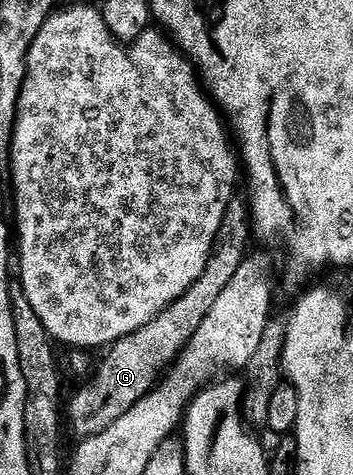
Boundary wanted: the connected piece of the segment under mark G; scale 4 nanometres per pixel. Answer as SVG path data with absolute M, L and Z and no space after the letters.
M234 199L228 204L228 210L222 219L222 227L218 227L218 235L214 235L214 247L210 251L206 271L202 271L202 275L192 284L190 291L186 291L177 301L170 303L170 307L163 309L155 319L143 325L137 333L126 335L111 346L105 352L108 354L105 355L104 362L97 369L95 366L94 372L84 381L86 382L85 385L73 395L72 402L69 405L67 402L66 425L67 428L68 425L72 428L72 433L76 436L76 439L93 437L102 431L106 431L106 427L110 427L110 423L122 419L122 415L126 415L126 411L130 411L130 407L134 407L134 403L138 403L138 399L142 399L152 390L161 374L175 362L176 358L183 353L184 348L188 346L194 331L198 331L198 327L202 327L202 319L206 319L206 314L210 311L210 307L214 307L218 295L222 295L222 290L228 286L230 279L234 279L238 267L242 267L245 257L249 256L250 253L248 240L253 240L253 237L254 230L250 206L247 200Z

